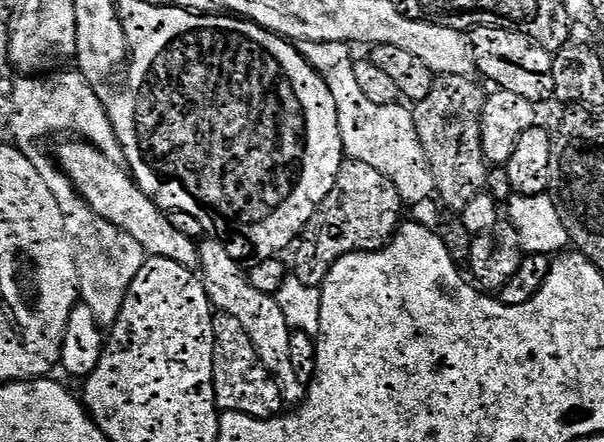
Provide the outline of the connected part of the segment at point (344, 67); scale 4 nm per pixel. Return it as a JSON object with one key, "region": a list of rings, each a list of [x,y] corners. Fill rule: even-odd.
{"region":[[[300,40],[295,43],[295,48],[326,81],[333,98],[333,109],[341,136],[343,153],[349,159],[358,160],[376,169],[382,176],[386,176],[394,185],[403,203],[418,204],[428,199],[433,191],[435,193],[436,178],[426,161],[426,152],[415,130],[413,111],[409,107],[393,104],[393,102],[376,104],[367,98],[360,86],[357,65],[354,64],[349,52],[352,50],[351,45]],[[388,117],[394,123],[394,139],[390,144],[386,140],[374,138],[387,134]]]}

